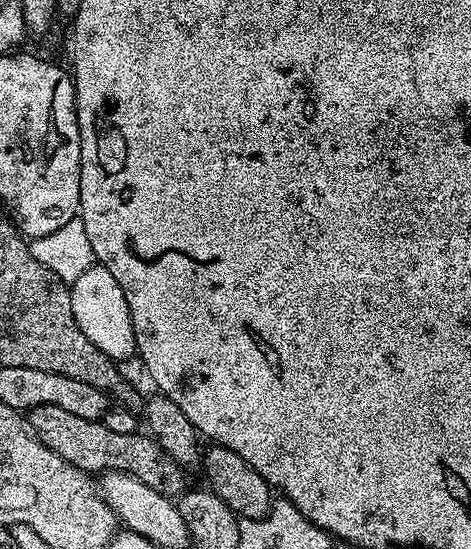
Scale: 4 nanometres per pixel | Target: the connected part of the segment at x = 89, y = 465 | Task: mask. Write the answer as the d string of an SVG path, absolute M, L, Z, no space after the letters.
M39 405L27 410L26 420L43 445L50 447L50 451L62 455L66 463L84 470L89 475L125 473L146 483L146 487L154 487L154 491L170 498L185 492L184 468L174 463L174 459L166 455L166 451L162 451L162 447L158 447L158 443L153 441L151 436L143 432L122 435L118 431L110 431L110 427L106 427L103 420L81 419L78 415L53 405Z

